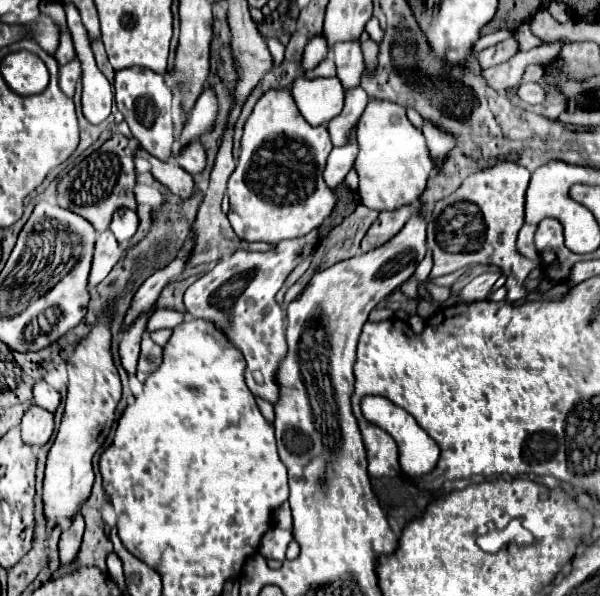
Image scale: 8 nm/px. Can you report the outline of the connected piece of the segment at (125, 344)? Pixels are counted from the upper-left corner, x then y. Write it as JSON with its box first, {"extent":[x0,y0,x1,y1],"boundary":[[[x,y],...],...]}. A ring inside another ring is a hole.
{"extent":[120,315,148,377],"boundary":[[[148,315],[140,317],[140,321],[136,321],[136,325],[132,325],[132,329],[128,329],[128,333],[124,333],[122,341],[120,341],[120,363],[126,369],[128,377],[132,377],[136,373],[136,365],[138,365],[138,355],[140,355],[140,339],[146,333],[146,321]]]}

